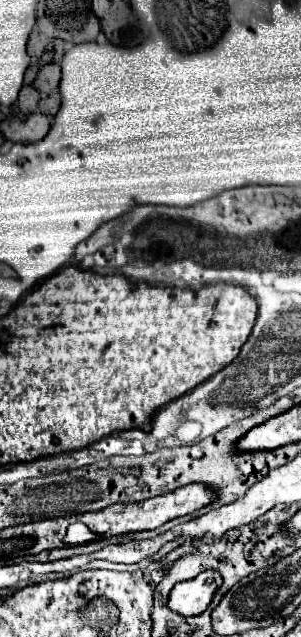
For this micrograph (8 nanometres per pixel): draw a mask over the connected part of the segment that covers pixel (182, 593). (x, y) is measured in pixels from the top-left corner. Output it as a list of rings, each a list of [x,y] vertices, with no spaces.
[[[207,570],[191,580],[179,582],[171,590],[169,608],[181,616],[199,616],[207,610],[221,584],[223,578],[217,570]]]

